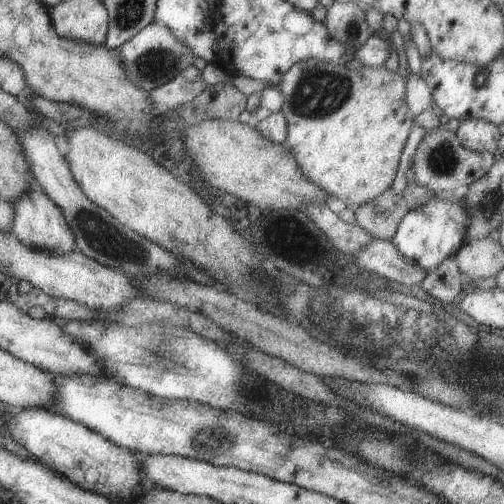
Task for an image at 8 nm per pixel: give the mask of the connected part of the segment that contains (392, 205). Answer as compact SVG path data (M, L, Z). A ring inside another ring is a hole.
M385 190L373 202L355 206L357 226L371 234L373 240L391 240L407 212L409 208L403 194L393 194L391 190Z

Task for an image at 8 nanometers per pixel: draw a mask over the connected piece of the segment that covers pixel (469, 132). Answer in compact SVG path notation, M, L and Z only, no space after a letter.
M465 120L457 128L457 140L473 152L495 152L497 150L497 140L499 130L495 124L487 120Z

